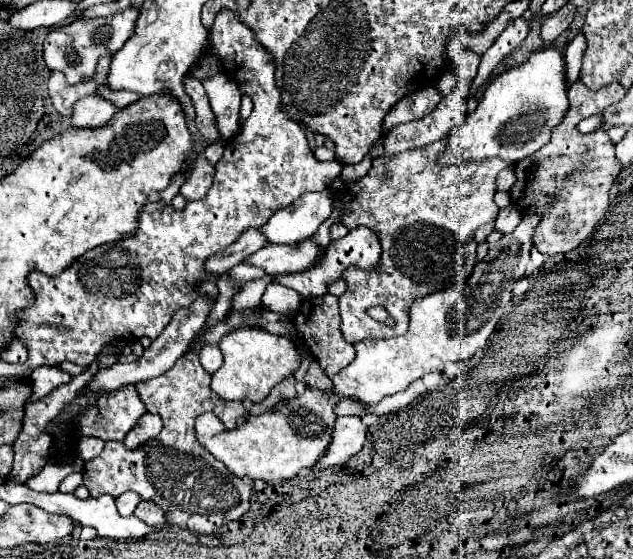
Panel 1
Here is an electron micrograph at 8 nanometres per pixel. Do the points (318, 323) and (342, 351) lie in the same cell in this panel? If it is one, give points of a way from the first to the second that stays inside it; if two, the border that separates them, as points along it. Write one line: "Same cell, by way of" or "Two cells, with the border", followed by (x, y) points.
Same cell, by way of (331, 352), (340, 356)

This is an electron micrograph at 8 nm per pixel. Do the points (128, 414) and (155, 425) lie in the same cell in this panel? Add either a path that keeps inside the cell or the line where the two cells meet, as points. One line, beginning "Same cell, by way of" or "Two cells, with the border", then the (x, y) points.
Two cells, with the border (123, 442), (126, 434), (148, 412)

